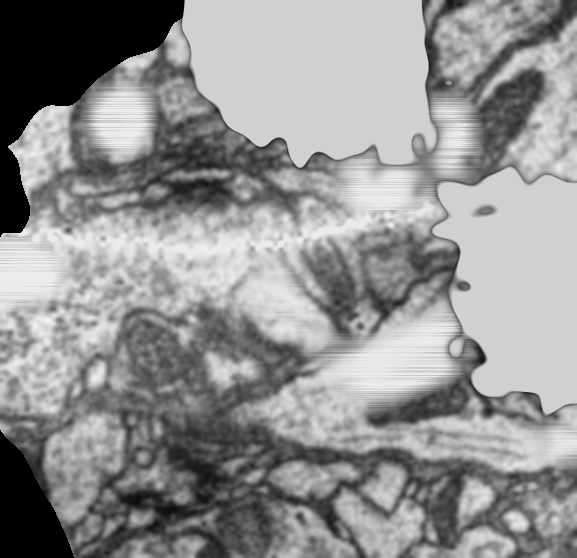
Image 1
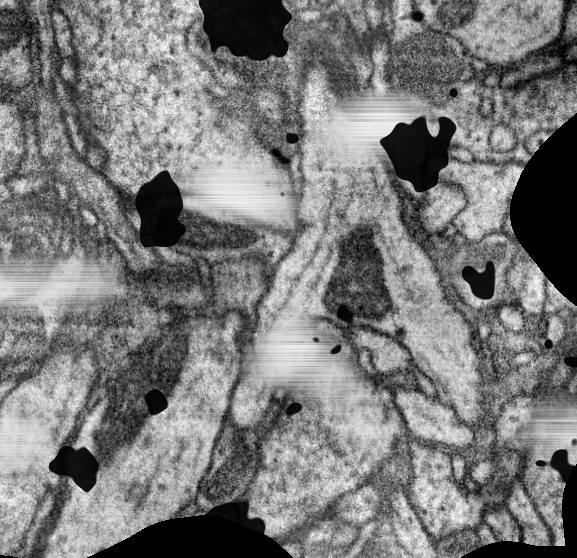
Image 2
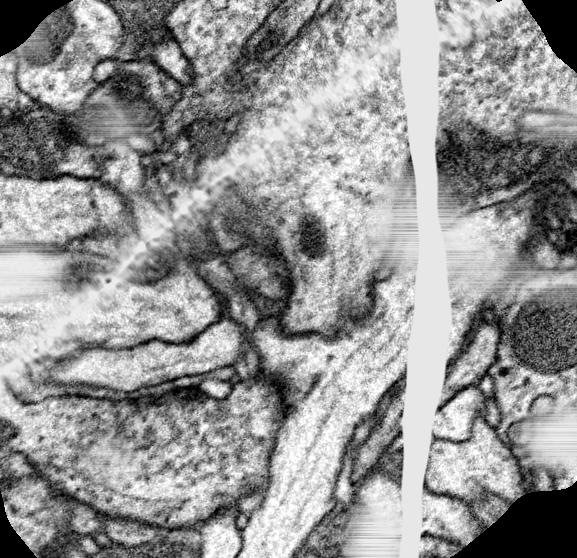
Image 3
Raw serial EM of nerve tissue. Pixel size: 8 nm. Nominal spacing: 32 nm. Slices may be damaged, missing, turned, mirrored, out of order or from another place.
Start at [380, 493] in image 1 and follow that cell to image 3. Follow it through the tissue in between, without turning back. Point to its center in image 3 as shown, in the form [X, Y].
[455, 421]

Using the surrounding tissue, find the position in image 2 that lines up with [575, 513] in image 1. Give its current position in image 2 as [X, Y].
[526, 379]

